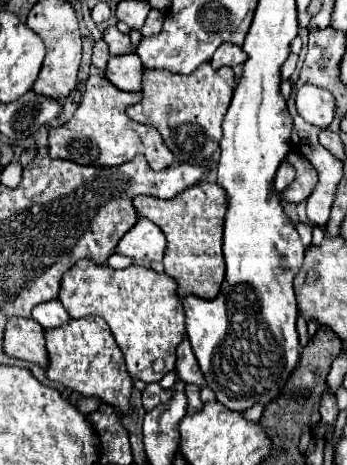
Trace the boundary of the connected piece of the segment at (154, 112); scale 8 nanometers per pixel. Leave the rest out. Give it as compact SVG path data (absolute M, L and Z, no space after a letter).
M210 63L200 65L196 73L178 75L160 69L144 69L142 101L128 107L126 115L160 131L164 145L172 151L176 163L194 163L210 159L222 137L222 121L234 91L234 73L230 67L214 71Z

